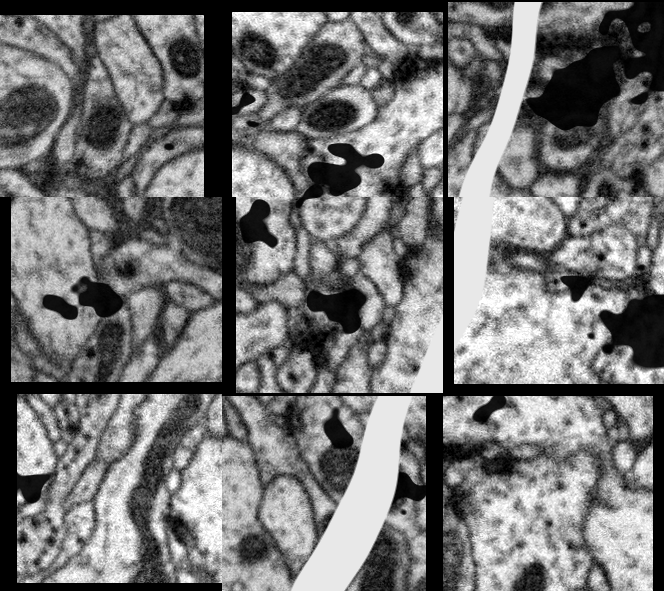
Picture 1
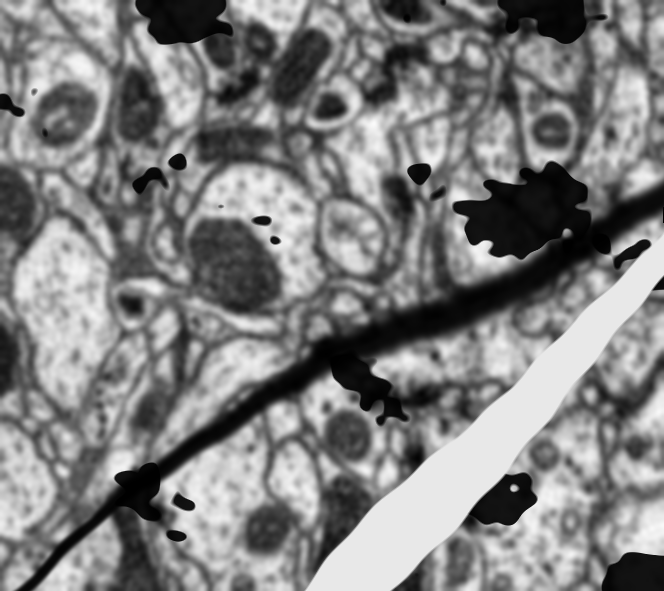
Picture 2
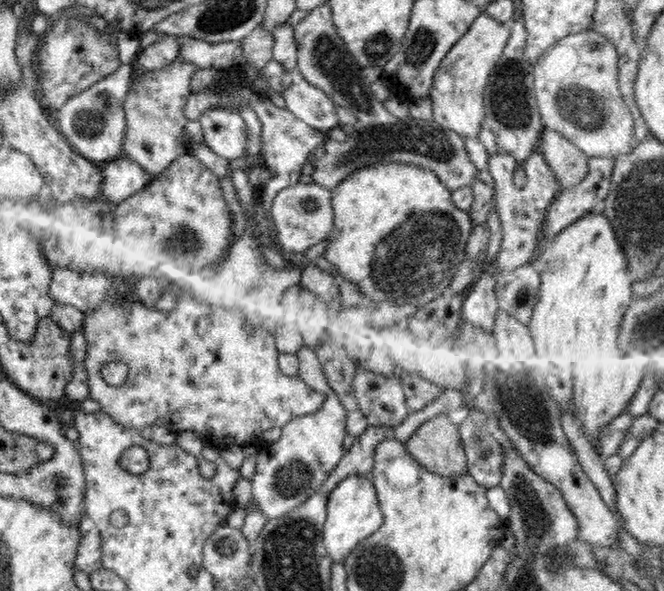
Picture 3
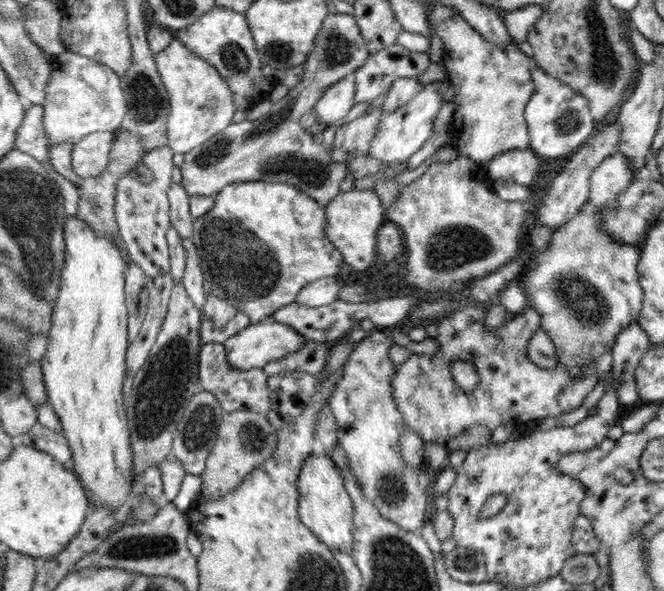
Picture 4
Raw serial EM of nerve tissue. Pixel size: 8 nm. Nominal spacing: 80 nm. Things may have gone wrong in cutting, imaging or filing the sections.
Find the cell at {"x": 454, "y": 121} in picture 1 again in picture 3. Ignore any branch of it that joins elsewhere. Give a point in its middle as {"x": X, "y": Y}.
{"x": 225, "y": 132}

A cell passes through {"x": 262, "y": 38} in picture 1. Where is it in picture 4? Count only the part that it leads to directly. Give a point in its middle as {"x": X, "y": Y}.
{"x": 285, "y": 33}

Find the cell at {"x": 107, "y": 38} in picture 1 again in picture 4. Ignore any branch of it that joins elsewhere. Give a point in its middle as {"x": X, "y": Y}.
{"x": 200, "y": 105}

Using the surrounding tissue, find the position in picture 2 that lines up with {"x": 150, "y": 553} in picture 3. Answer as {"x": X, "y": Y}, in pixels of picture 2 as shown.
{"x": 541, "y": 561}

